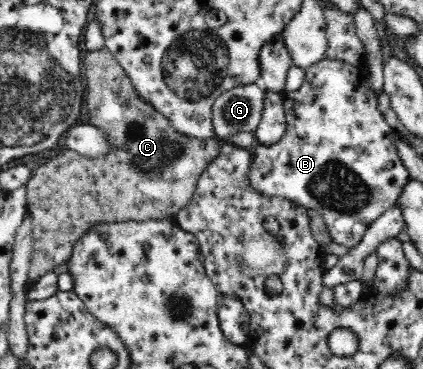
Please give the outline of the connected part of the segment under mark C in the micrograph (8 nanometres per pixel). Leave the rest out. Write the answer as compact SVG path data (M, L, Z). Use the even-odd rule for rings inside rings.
M105 47L88 53L83 58L83 68L87 72L87 122L104 132L108 149L98 157L86 157L76 153L58 154L35 170L31 181L26 185L34 246L28 282L36 282L48 270L63 262L67 263L75 245L96 225L125 220L175 218L179 210L192 201L201 174L221 154L223 143L217 139L191 137L175 129L169 117L141 97L127 72L124 72L123 67Z

